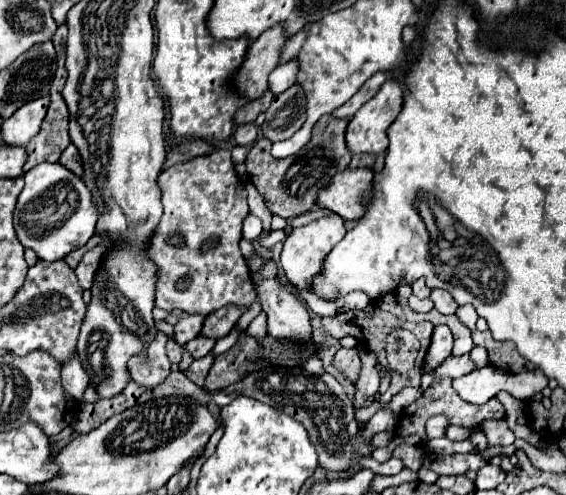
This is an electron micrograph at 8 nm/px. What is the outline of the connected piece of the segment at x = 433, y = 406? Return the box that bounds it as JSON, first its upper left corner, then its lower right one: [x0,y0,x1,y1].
[373,379,485,463]

